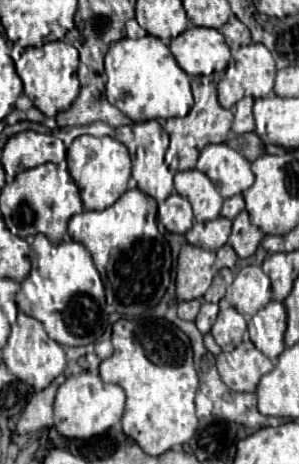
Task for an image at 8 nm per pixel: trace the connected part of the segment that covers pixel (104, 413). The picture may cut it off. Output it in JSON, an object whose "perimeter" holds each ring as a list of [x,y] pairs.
{"perimeter":[[[94,344],[87,347],[86,355],[80,357],[72,367],[67,356],[67,367],[64,371],[66,379],[60,387],[53,402],[54,426],[60,435],[70,439],[90,439],[94,435],[100,435],[108,431],[112,425],[116,425],[124,413],[124,391],[114,385],[102,381],[99,375],[101,360],[96,355]]]}

